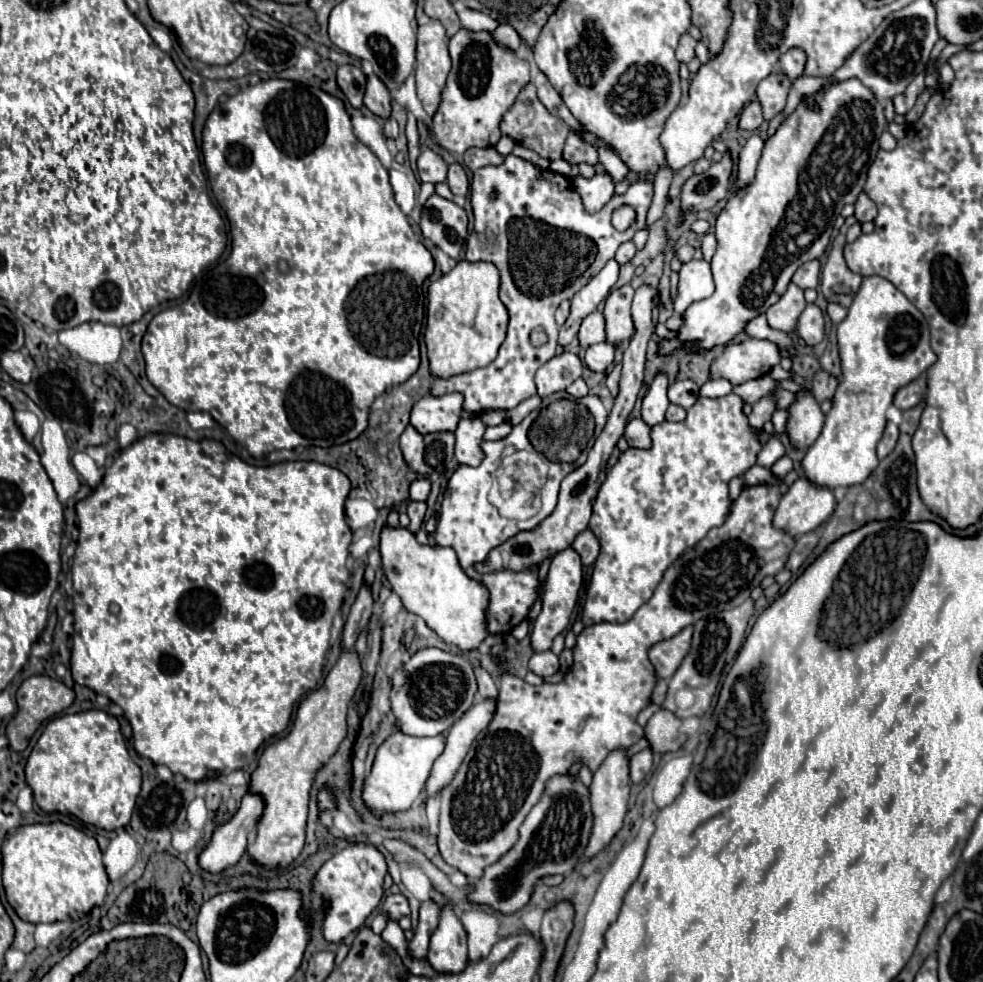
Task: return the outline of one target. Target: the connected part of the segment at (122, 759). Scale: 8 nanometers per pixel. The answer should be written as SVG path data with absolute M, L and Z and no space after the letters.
M87 710L53 718L31 750L25 776L29 788L33 790L33 798L43 812L67 812L103 830L117 830L129 824L135 798L141 790L141 770L127 752L119 722L115 716L103 710Z

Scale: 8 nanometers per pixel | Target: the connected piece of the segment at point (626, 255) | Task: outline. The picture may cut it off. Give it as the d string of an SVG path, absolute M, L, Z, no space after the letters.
M623 242L623 244L619 246L617 254L615 254L615 260L617 260L619 264L625 264L625 262L629 262L629 260L635 256L635 252L637 252L637 248L635 248L633 242Z

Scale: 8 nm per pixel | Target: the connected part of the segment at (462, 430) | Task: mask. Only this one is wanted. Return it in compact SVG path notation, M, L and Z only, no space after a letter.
M465 418L457 424L455 434L455 458L459 464L467 464L467 466L475 466L479 464L479 460L483 460L483 450L479 448L479 444L483 442L483 432L485 432L485 424L475 418Z

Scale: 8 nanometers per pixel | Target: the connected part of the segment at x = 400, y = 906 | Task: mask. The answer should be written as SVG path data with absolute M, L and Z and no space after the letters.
M389 894L381 906L381 912L387 920L401 920L403 916L409 916L409 904L403 894Z

